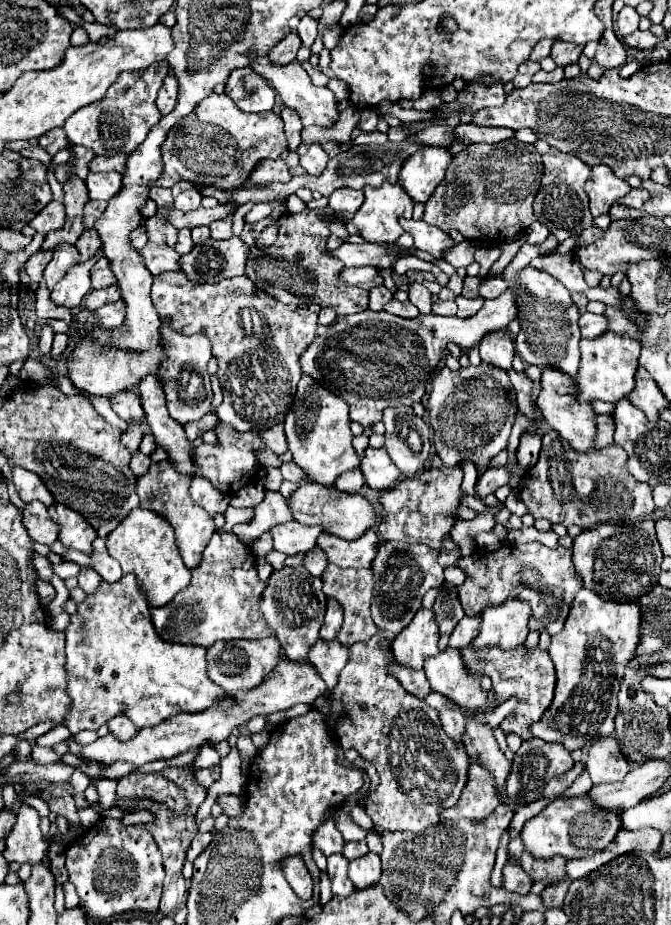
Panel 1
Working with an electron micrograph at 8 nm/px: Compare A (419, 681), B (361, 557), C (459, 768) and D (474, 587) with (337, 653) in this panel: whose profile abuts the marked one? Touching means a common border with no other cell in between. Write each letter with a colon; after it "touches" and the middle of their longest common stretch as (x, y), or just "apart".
A: apart
B: apart
C: touches (340, 671)
D: apart

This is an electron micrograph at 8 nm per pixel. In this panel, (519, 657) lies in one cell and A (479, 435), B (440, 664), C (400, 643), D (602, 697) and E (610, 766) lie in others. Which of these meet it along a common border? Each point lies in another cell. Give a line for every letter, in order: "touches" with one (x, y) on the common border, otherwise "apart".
A: apart
B: touches (496, 694)
C: apart
D: touches (553, 693)
E: apart

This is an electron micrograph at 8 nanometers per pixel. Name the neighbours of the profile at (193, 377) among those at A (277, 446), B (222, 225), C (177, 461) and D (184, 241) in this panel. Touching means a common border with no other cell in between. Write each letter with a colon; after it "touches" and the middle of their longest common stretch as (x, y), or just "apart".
A: apart
B: apart
C: touches (165, 402)
D: apart

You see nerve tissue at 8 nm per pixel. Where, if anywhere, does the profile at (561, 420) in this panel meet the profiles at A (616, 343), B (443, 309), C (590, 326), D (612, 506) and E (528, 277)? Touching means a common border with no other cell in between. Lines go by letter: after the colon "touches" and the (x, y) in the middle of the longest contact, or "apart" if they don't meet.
A: touches (582, 399)
B: apart
C: apart
D: touches (569, 444)
E: touches (559, 370)

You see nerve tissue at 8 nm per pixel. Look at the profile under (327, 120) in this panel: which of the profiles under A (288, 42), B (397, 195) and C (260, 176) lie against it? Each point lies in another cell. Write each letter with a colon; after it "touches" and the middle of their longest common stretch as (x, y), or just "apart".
A: touches (278, 64)
B: apart
C: apart

